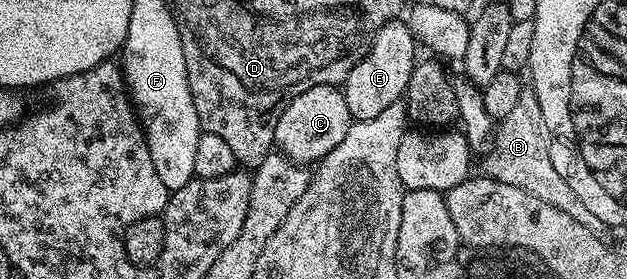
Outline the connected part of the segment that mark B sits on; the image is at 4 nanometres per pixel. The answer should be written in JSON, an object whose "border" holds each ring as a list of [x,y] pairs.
{"border":[[[523,88],[520,99],[516,102],[516,107],[508,116],[497,122],[492,133],[492,144],[490,154],[482,161],[481,172],[485,176],[496,179],[500,183],[508,183],[512,187],[520,187],[520,191],[528,191],[536,195],[536,199],[544,199],[544,203],[552,203],[564,215],[572,215],[576,223],[588,227],[588,231],[598,233],[603,228],[602,221],[576,199],[572,187],[556,172],[556,167],[552,167],[550,158],[549,136],[542,128],[542,116],[540,115],[540,99],[536,99],[533,88]]]}

